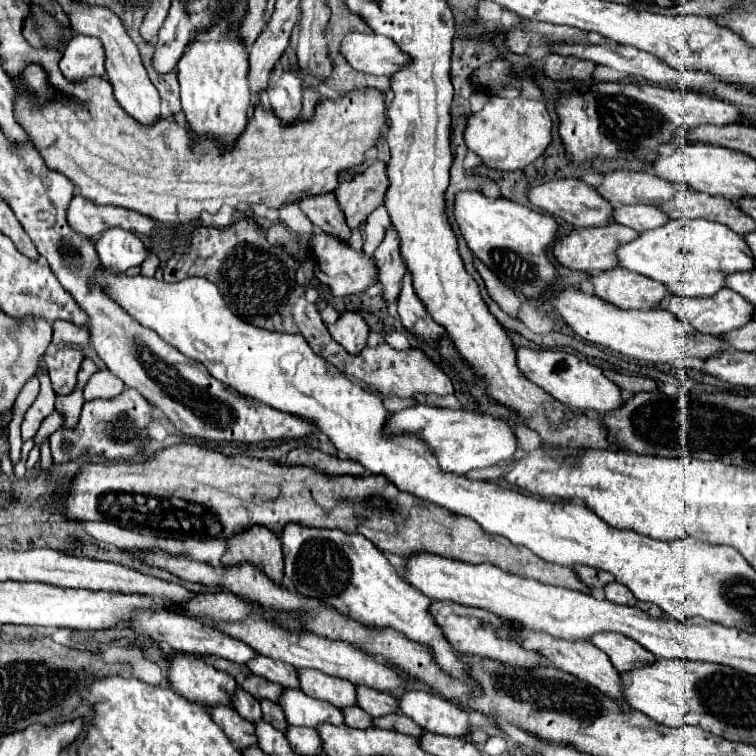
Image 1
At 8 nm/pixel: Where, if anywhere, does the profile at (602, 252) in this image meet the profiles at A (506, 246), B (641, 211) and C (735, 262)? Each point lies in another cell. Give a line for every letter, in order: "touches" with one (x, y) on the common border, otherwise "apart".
A: touches (551, 246)
B: touches (626, 226)
C: touches (622, 245)

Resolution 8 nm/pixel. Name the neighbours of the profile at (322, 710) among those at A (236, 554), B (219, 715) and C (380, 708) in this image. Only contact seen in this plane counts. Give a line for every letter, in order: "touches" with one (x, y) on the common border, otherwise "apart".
A: apart
B: apart
C: apart

